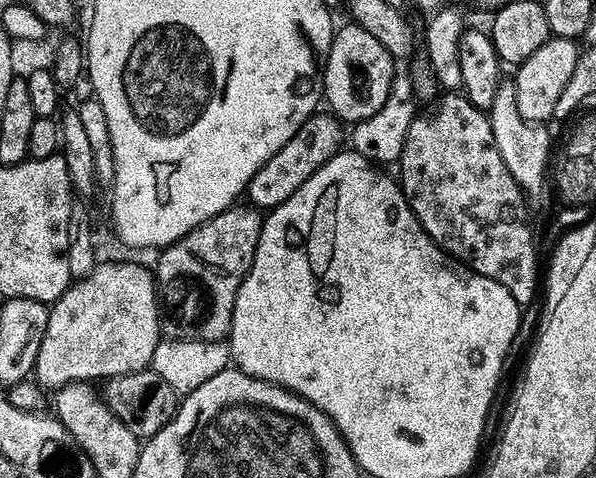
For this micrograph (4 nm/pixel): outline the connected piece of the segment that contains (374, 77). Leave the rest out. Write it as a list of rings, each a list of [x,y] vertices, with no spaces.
[[[348,22],[345,28],[337,27],[332,37],[332,48],[328,51],[328,61],[324,64],[324,90],[322,93],[326,104],[341,121],[357,122],[366,120],[378,113],[390,94],[392,75],[394,71],[394,57],[366,30],[362,30],[355,22]]]

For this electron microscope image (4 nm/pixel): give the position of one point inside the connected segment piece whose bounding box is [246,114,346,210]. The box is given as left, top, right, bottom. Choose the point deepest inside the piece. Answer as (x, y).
(319, 139)

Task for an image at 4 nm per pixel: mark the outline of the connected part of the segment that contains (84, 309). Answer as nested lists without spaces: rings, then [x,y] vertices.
[[[101,261],[90,275],[73,281],[49,307],[46,332],[33,368],[36,383],[45,391],[55,392],[68,384],[94,382],[96,378],[108,380],[145,371],[162,339],[156,292],[156,278],[151,269],[134,262]]]

